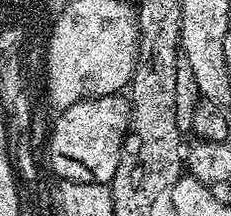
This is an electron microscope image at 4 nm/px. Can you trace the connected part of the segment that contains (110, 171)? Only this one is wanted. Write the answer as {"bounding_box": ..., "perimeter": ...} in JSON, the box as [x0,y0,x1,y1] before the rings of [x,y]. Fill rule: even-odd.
{"bounding_box":[50,93,130,186],"perimeter":[[[111,93],[97,98],[86,98],[72,104],[57,115],[54,127],[50,130],[50,166],[59,179],[68,182],[95,182],[105,186],[116,176],[116,164],[120,164],[120,148],[130,128],[130,103],[125,97]]]}

